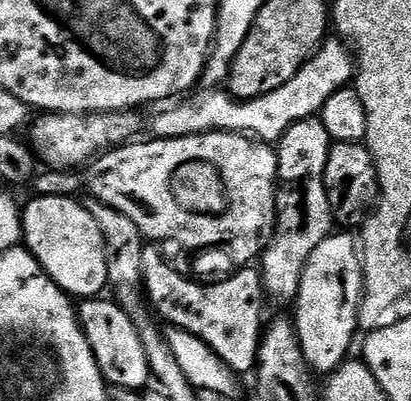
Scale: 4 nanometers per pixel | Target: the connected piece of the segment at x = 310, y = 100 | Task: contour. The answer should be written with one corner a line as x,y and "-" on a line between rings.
329,37
301,66
299,73
287,81
287,85
258,99
244,101
234,99
225,89
205,89
202,95
190,94
181,101
186,103
154,117
152,134
158,139
174,139
184,135
201,135
205,131
235,131
238,135
250,135
260,142
273,145
285,136
286,129
291,125
320,113
327,97
350,86
354,75
355,59
350,48
340,38

